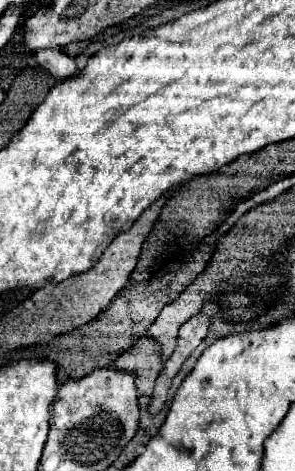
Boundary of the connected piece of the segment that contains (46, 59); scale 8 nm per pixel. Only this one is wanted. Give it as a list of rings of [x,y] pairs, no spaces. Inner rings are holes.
[[[43,49],[43,51],[37,51],[33,55],[37,59],[37,63],[49,71],[55,79],[63,81],[63,79],[71,79],[75,75],[79,75],[79,69],[75,65],[75,59],[67,57],[65,53],[61,53],[59,49]]]

